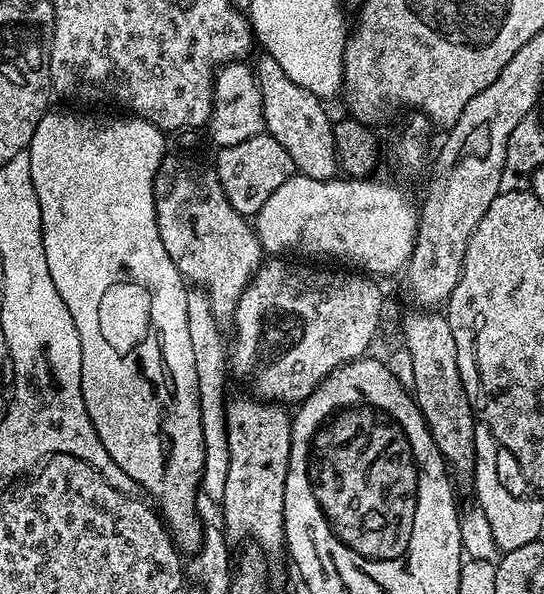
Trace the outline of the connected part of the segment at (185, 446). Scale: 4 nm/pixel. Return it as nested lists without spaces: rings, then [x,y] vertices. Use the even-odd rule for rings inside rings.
[[[55,109],[45,113],[38,123],[26,151],[30,155],[30,179],[38,195],[38,207],[42,211],[42,243],[46,247],[46,267],[50,267],[50,279],[54,279],[54,287],[58,287],[58,295],[62,295],[62,303],[66,303],[74,319],[74,327],[78,327],[78,339],[82,343],[82,399],[90,415],[90,423],[94,423],[94,431],[98,431],[98,439],[102,439],[102,447],[110,451],[110,459],[114,459],[114,463],[118,463],[118,467],[122,467],[122,471],[126,471],[126,475],[134,479],[137,487],[145,489],[156,500],[155,508],[177,550],[192,555],[203,543],[203,525],[196,510],[196,498],[203,479],[204,443],[198,373],[195,371],[194,352],[190,347],[186,321],[189,290],[186,288],[184,276],[180,274],[170,255],[166,255],[166,247],[162,247],[162,235],[158,235],[154,179],[166,156],[166,133],[154,123],[135,115],[95,117],[92,113],[67,113],[64,109]]]

